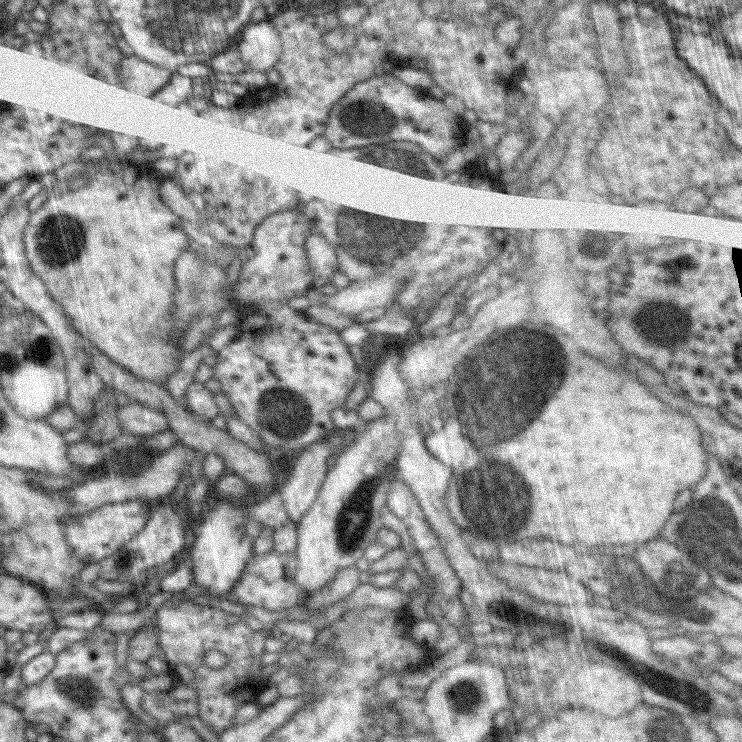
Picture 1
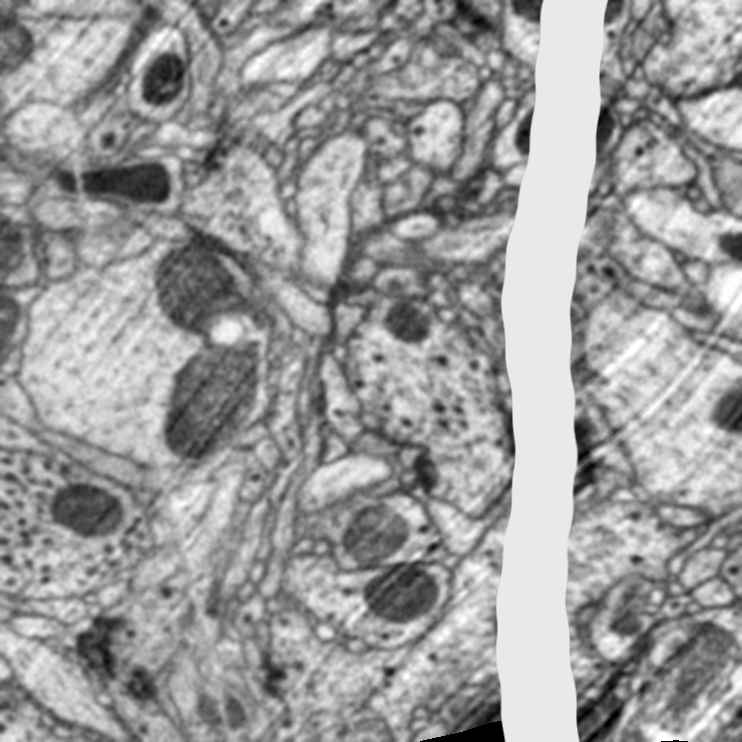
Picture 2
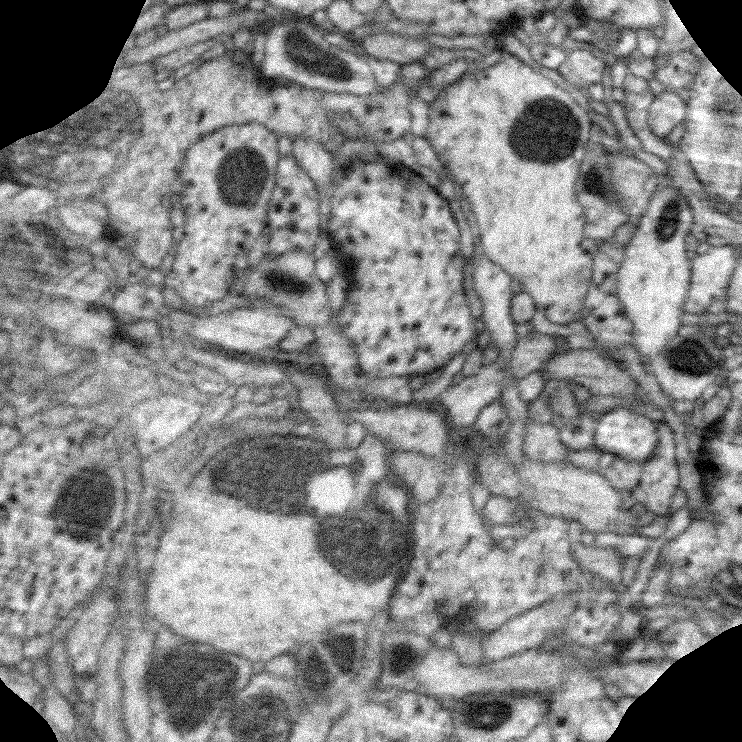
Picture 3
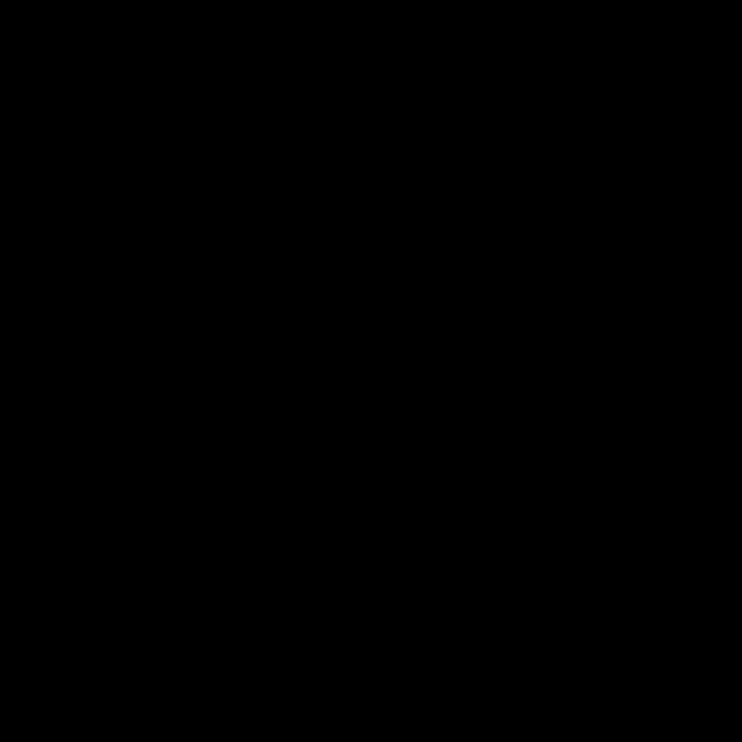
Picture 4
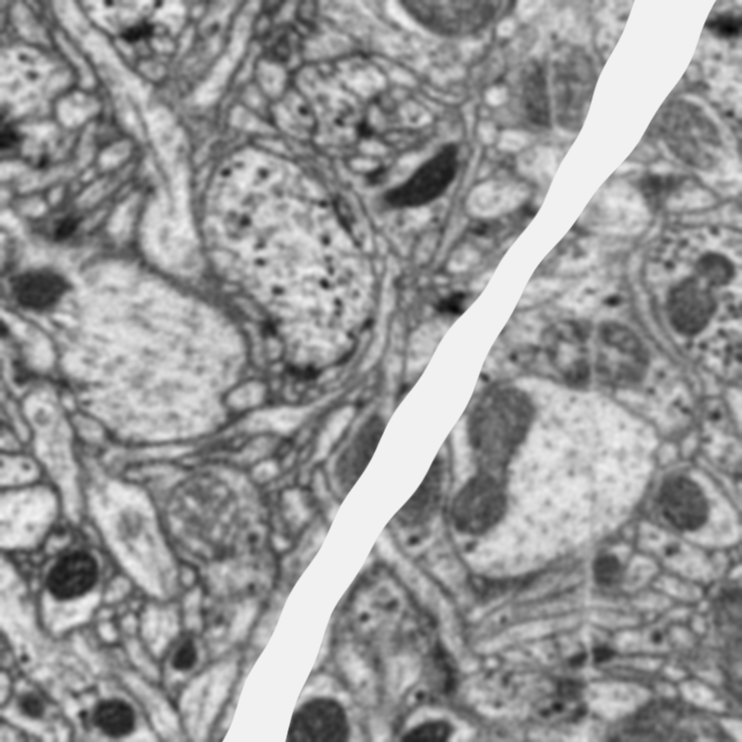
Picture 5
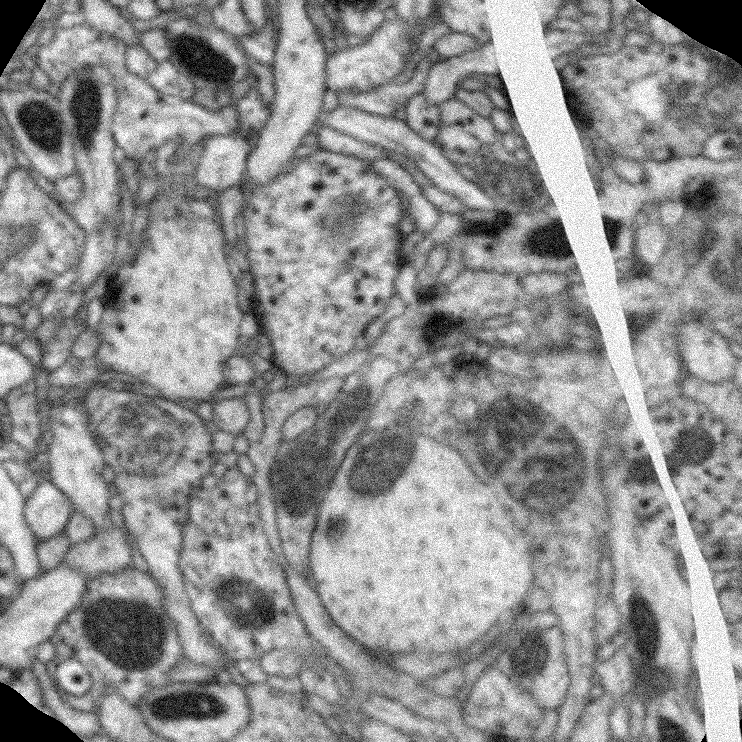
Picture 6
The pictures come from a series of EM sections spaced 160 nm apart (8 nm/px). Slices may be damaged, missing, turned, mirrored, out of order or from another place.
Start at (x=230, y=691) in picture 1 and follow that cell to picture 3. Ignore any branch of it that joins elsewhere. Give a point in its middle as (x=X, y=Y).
(x=655, y=482)

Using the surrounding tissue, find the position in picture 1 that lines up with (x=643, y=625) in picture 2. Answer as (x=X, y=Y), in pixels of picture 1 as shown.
(x=230, y=59)

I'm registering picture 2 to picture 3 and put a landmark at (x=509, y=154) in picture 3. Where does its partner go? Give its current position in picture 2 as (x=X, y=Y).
(x=695, y=423)

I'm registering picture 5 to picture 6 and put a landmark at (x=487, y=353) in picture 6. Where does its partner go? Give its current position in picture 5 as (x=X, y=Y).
(x=461, y=291)

